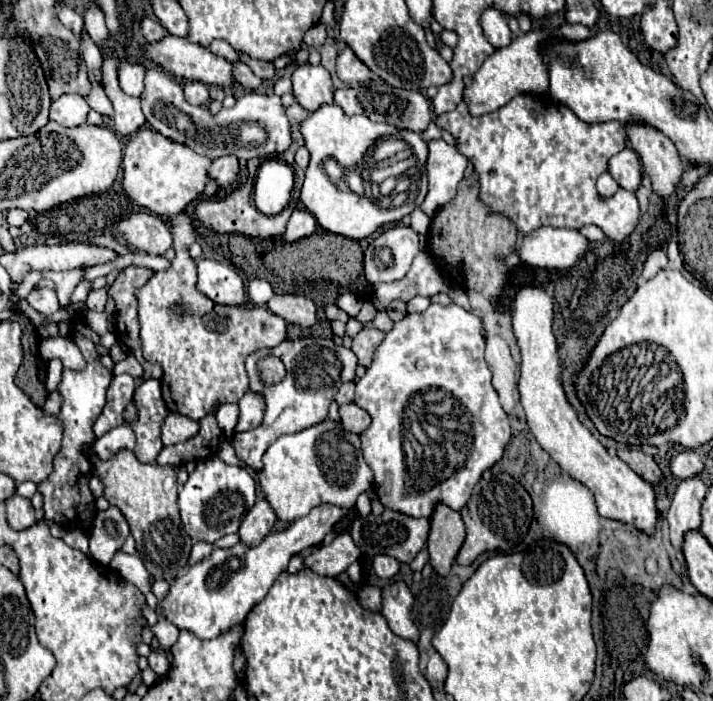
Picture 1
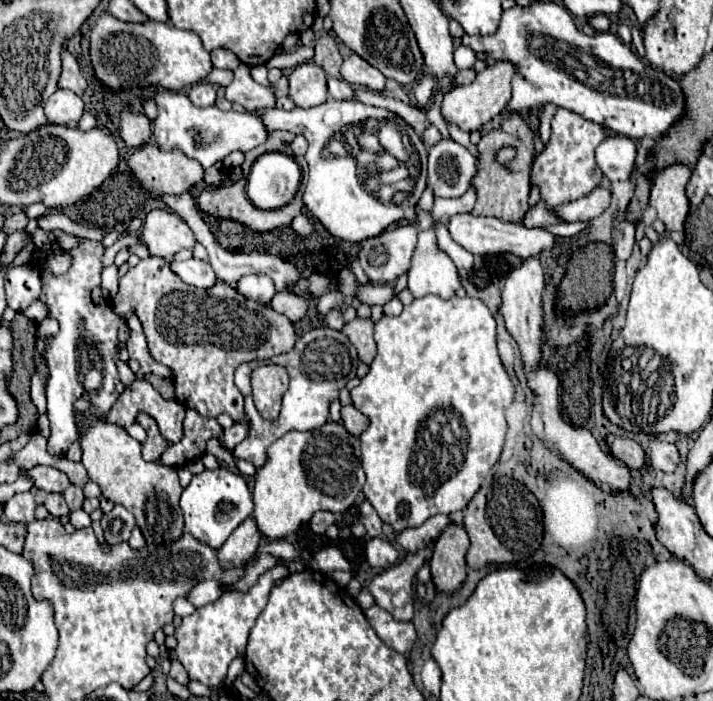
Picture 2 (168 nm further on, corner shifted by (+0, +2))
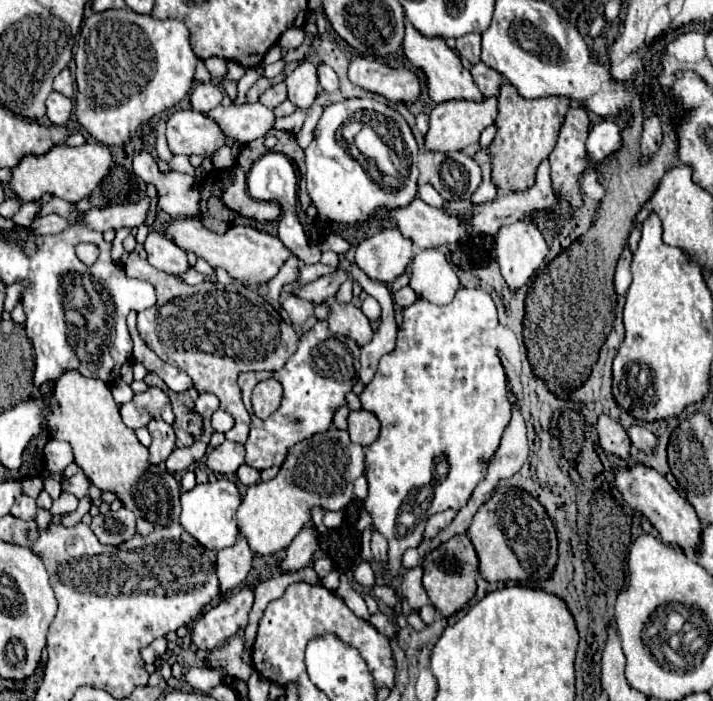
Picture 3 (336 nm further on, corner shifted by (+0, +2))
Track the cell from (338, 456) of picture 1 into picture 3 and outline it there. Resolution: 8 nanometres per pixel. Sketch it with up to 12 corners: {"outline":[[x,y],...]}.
{"outline":[[329,428],[289,448],[237,510],[253,552],[275,554],[315,506],[343,510],[363,448]]}

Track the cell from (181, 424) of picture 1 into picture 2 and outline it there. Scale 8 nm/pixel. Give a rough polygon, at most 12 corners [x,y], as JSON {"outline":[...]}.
{"outline":[[135,380],[107,420],[129,426],[147,412],[171,442],[183,438],[185,406]]}

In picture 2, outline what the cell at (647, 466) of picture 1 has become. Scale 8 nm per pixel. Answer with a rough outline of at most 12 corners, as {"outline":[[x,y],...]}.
{"outline":[[607,434],[611,454],[629,468],[645,466],[635,440]]}

